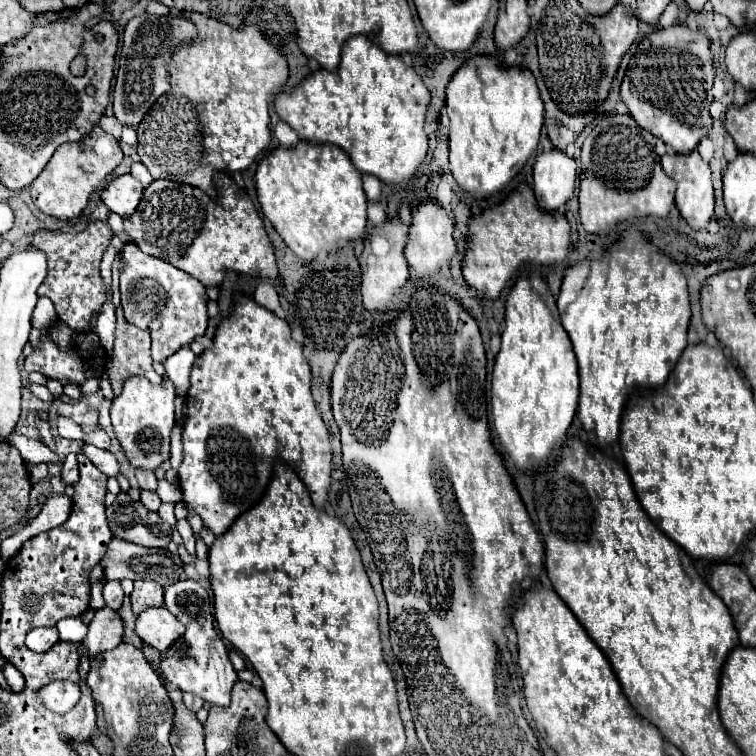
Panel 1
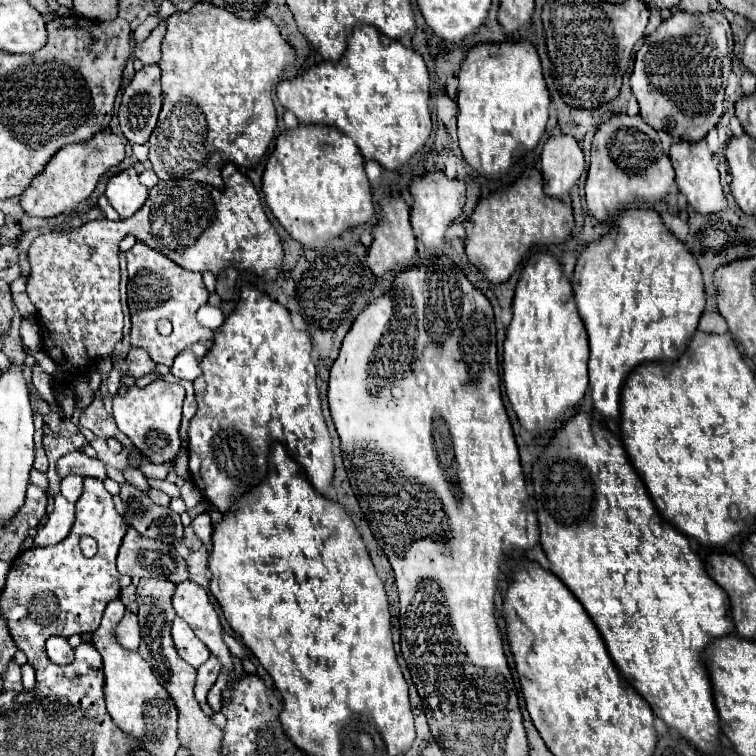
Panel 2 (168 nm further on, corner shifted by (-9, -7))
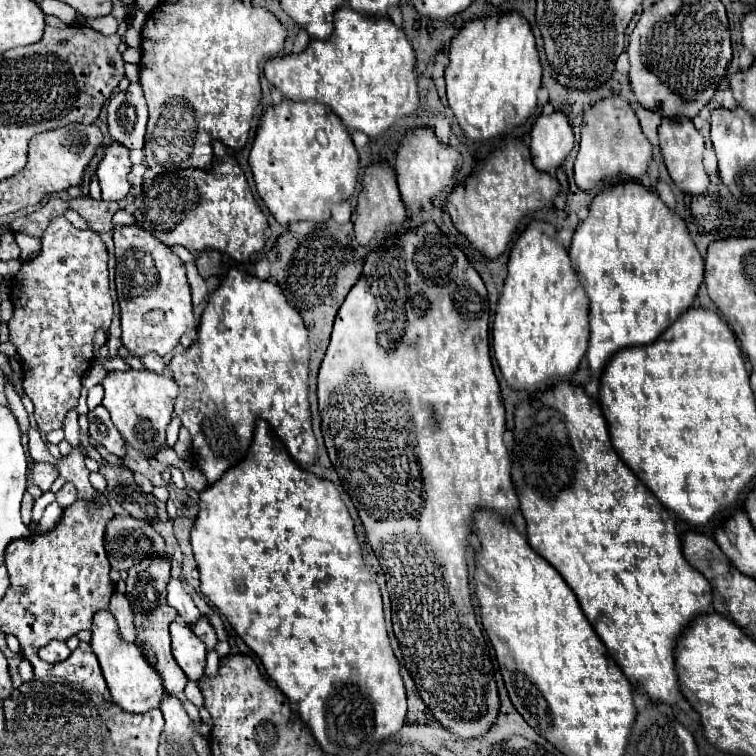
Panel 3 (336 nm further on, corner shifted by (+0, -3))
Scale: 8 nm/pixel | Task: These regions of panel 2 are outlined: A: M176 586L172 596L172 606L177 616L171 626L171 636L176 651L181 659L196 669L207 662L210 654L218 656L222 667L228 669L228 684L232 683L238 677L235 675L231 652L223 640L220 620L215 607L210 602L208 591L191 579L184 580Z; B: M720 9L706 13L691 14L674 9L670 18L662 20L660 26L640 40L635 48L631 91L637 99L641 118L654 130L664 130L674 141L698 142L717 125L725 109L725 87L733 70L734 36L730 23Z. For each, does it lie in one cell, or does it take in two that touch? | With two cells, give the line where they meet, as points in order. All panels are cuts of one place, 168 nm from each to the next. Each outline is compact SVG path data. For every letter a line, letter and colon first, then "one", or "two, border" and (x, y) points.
A: two, border (177, 616), (191, 628), (210, 653)
B: one

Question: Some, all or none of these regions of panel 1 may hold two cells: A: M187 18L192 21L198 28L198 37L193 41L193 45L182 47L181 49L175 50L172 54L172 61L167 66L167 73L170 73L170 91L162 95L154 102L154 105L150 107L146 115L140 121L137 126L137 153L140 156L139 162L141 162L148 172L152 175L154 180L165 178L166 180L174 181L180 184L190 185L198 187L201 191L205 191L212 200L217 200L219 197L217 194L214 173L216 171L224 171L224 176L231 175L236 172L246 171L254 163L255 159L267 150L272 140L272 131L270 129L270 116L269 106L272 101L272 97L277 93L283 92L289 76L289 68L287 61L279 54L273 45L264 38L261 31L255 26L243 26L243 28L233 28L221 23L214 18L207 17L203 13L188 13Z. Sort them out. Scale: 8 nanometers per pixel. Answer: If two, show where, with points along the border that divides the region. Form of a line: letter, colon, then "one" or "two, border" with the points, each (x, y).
A: one

